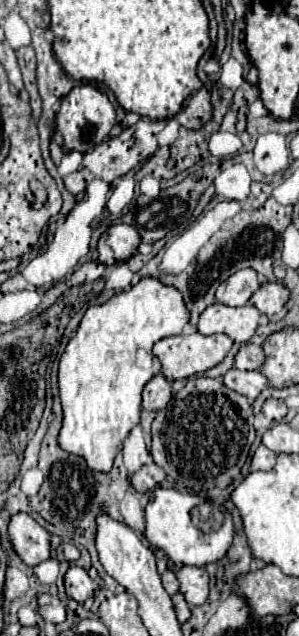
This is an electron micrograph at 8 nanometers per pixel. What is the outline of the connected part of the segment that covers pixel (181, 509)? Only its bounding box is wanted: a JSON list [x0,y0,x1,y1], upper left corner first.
[144,487,234,567]

